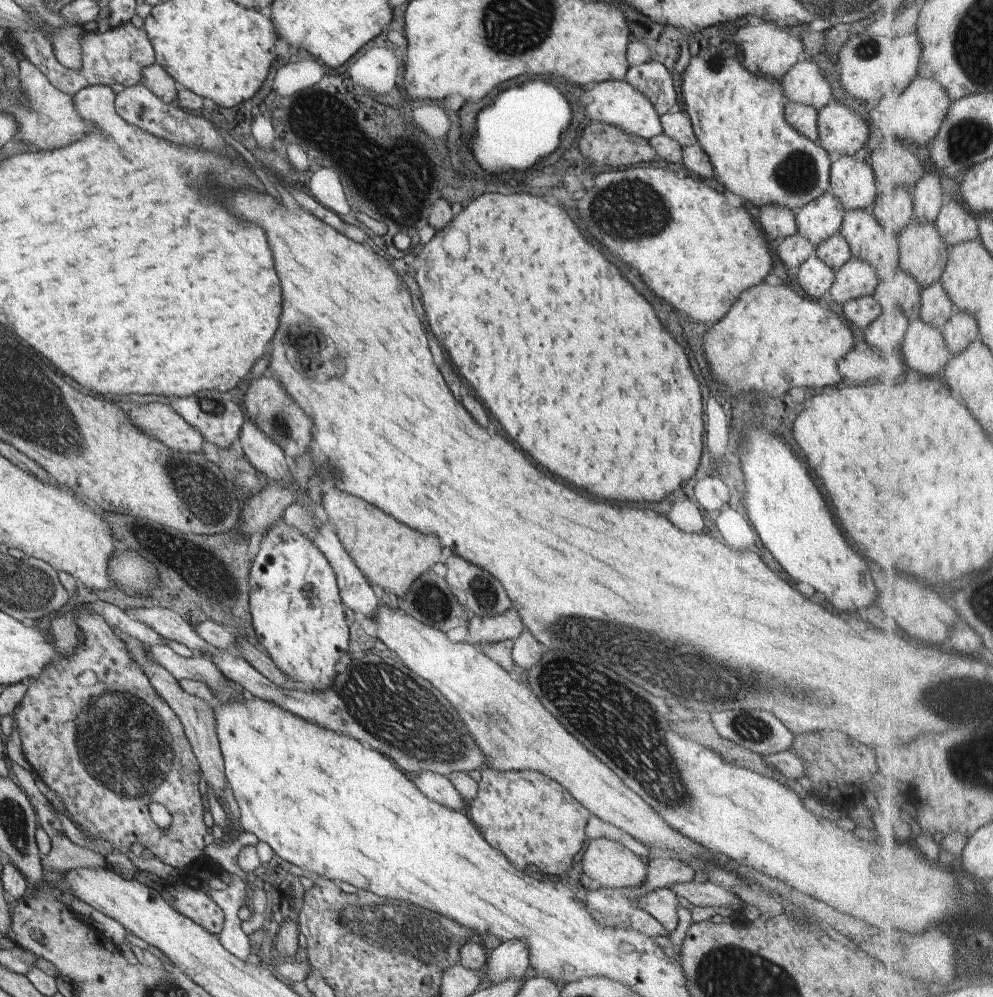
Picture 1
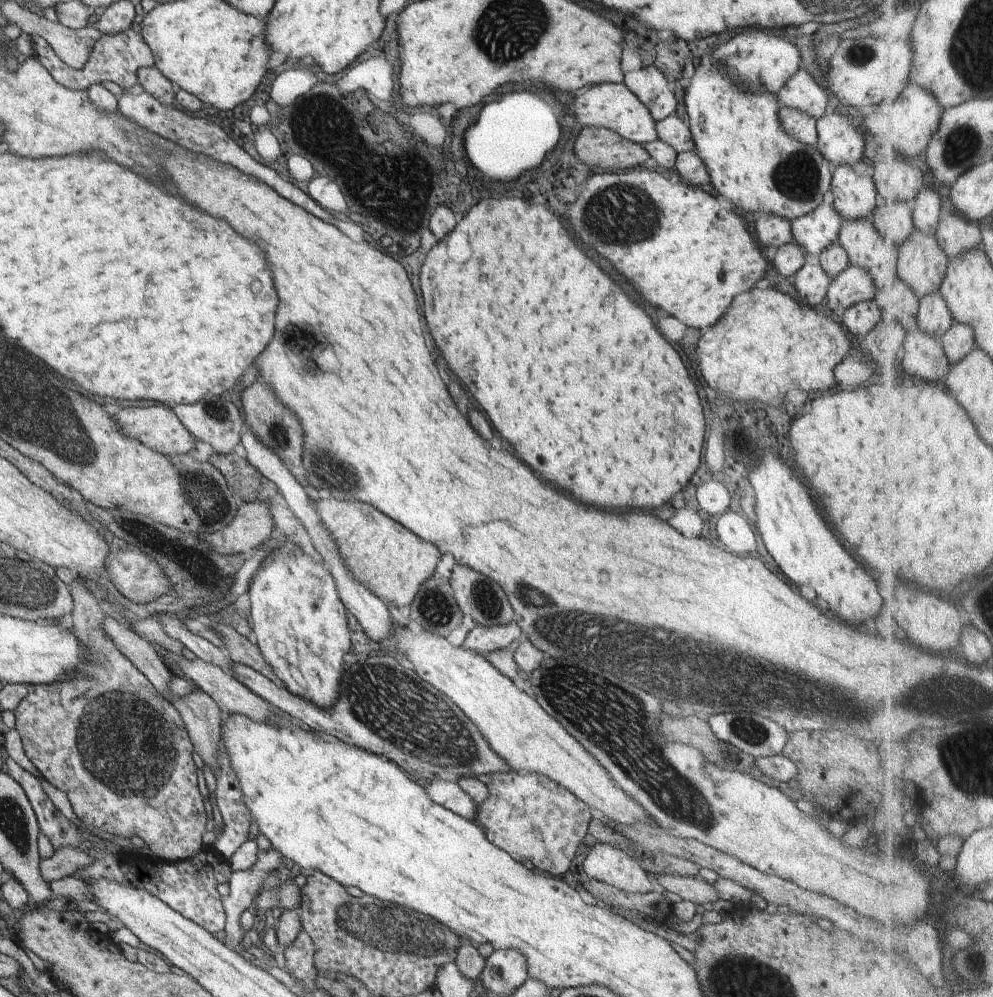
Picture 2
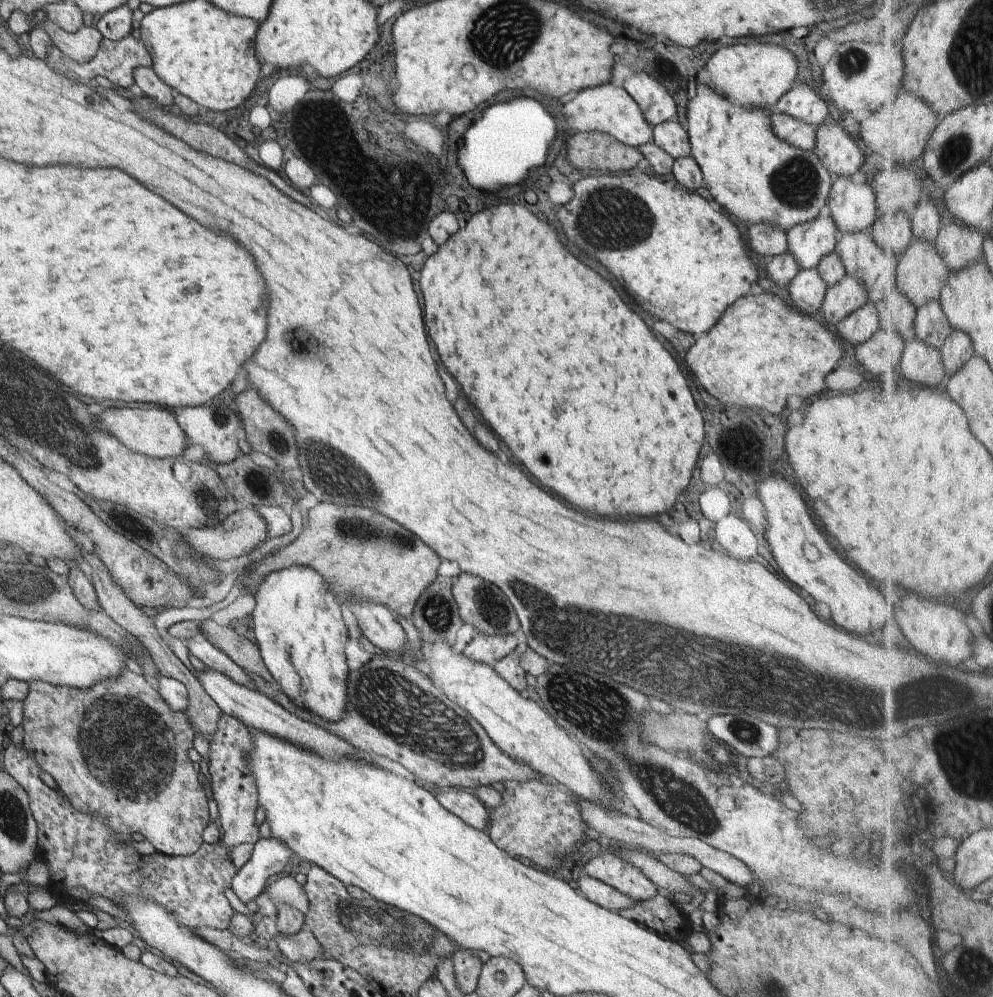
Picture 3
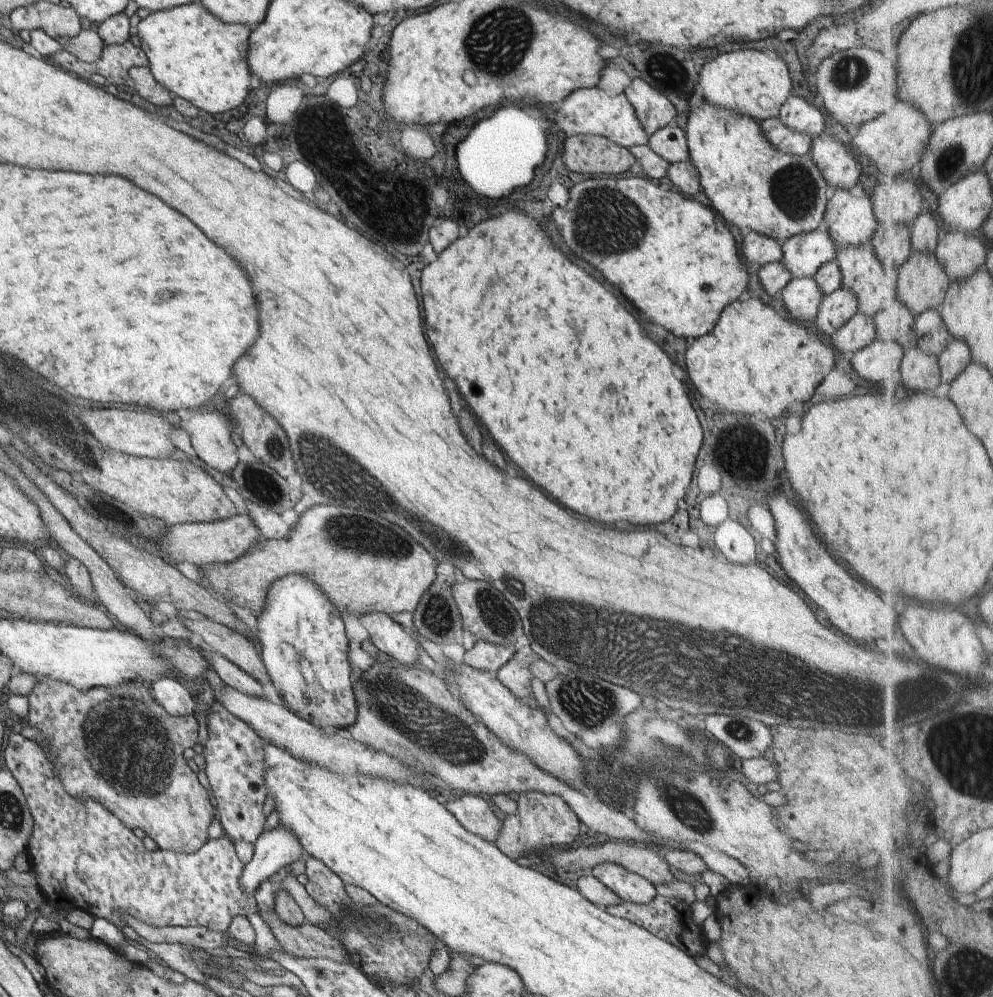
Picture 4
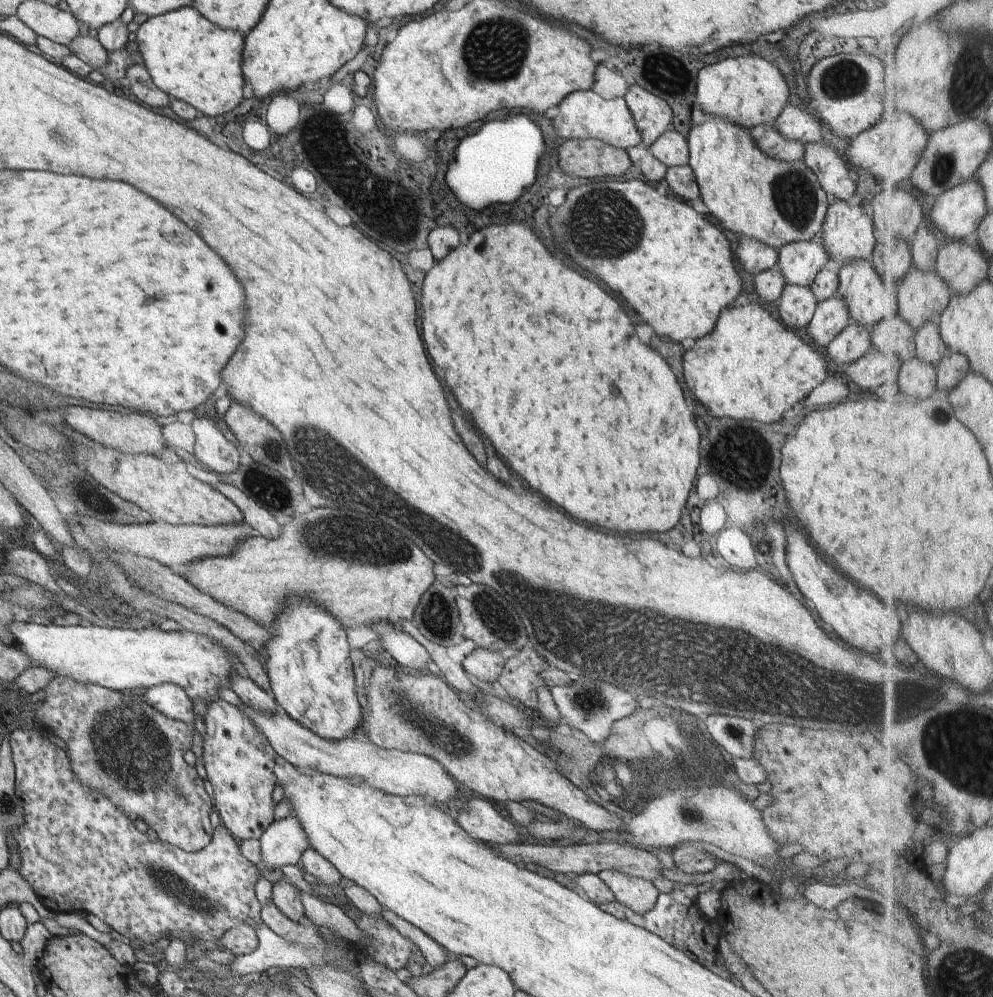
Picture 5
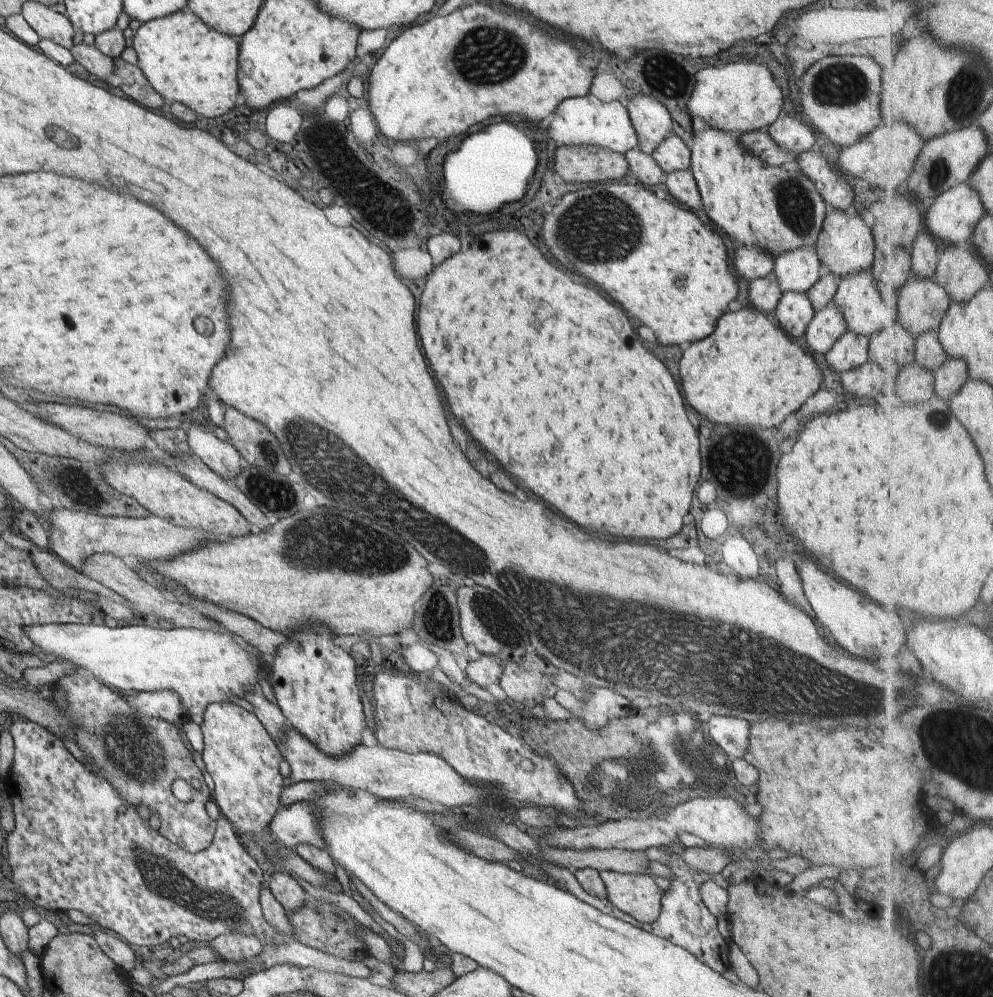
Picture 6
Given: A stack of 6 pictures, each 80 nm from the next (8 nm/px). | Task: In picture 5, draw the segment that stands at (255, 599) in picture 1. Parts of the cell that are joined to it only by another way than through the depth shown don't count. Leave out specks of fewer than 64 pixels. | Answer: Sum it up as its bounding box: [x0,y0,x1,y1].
[264,598,362,742]

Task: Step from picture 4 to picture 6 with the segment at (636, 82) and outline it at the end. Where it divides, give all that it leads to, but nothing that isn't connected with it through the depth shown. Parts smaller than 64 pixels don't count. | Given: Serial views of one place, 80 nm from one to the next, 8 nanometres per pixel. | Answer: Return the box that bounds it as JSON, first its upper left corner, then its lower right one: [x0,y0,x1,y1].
[627,93,673,155]

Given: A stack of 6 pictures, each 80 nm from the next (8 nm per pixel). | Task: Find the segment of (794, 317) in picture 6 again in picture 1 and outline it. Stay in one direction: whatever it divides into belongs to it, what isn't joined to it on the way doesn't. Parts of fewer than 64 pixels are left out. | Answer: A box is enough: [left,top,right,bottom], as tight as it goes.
[798,254,835,301]

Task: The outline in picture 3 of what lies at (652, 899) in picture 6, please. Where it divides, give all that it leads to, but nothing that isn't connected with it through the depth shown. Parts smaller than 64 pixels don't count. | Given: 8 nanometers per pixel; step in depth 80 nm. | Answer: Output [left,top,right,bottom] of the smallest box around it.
[585,846,657,901]

